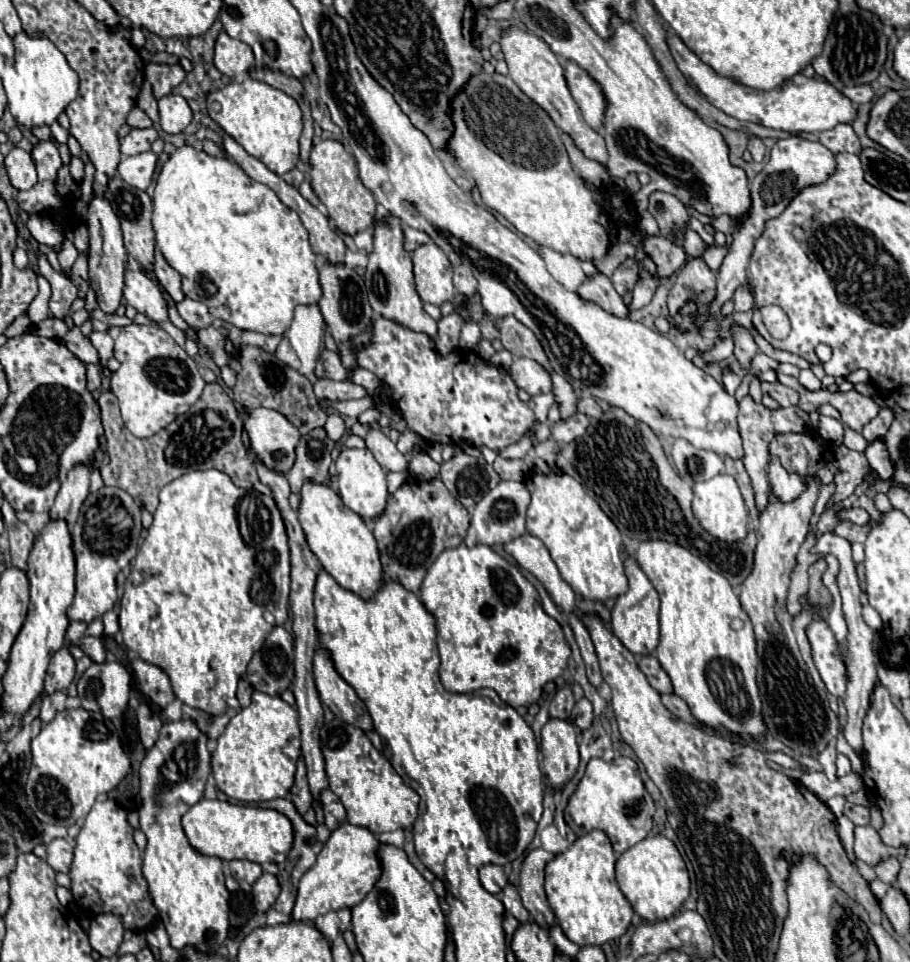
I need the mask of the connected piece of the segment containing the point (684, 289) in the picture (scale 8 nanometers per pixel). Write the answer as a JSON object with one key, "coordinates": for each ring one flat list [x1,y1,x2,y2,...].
{"coordinates":[[693,259,677,273,677,283,669,293,669,315,683,307,687,301,695,301,701,307,707,307,715,299,715,273,707,267,703,259]]}

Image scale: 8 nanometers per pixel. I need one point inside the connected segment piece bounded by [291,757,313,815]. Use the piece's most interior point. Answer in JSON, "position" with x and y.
{"position":[300,795]}

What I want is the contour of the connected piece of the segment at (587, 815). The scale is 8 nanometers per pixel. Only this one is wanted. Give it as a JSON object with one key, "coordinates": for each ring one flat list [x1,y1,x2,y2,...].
{"coordinates":[[615,757,611,761,591,759,587,763,583,779,571,793,565,807,565,823,573,829,577,837,587,835,593,829,601,829,611,839,613,851,617,855,649,835,653,827,653,815,653,799,639,777,637,763,629,757]]}

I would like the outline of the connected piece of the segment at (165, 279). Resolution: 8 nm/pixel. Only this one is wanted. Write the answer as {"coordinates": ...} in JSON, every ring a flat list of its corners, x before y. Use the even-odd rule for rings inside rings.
{"coordinates":[[155,249,155,269,153,271,155,271,155,277,159,279,159,283,167,289,167,293,173,297,175,303,179,303,179,301,185,299,185,295,181,291,179,273,173,267,169,267,169,263,165,261,165,257,161,255,159,249]]}

